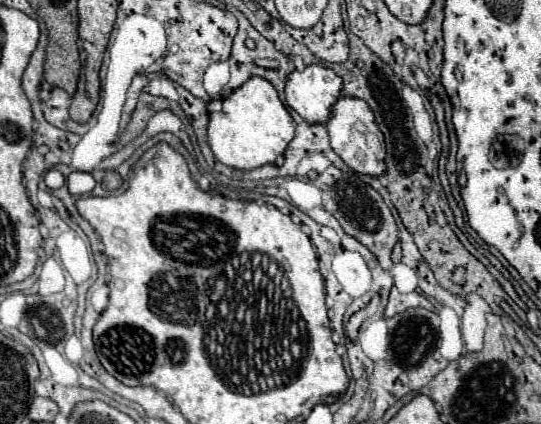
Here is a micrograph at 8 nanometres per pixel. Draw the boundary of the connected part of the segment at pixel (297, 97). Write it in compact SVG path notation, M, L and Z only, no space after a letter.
M322 65L292 71L286 81L286 103L308 123L326 123L330 107L342 97L342 77Z

